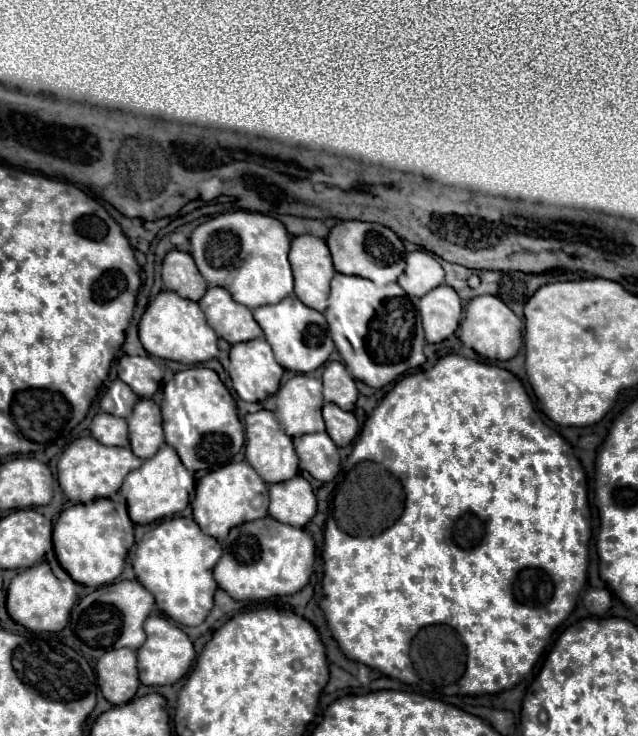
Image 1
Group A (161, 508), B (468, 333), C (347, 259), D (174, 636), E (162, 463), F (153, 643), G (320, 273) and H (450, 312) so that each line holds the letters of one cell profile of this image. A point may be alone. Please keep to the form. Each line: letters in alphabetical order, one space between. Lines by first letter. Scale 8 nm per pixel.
A E
B
C
D F
G
H

